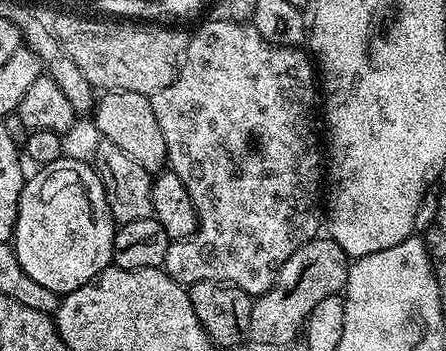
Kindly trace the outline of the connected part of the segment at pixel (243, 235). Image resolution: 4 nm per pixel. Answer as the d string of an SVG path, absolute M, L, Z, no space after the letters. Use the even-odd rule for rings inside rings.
M208 19L203 26L194 34L193 32L187 38L187 47L183 51L183 56L179 62L179 70L175 72L173 83L169 83L169 87L165 87L161 91L150 94L151 106L153 107L153 115L157 115L157 124L161 126L161 135L165 135L165 147L167 148L167 165L170 172L177 175L177 179L181 179L181 183L185 183L185 187L189 191L189 199L195 208L197 218L197 228L190 237L182 241L172 241L169 251L165 255L165 263L162 268L171 276L177 284L184 287L190 287L195 281L221 281L224 285L235 285L241 291L258 295L269 291L269 287L275 282L275 276L279 274L279 269L287 262L289 255L293 255L293 251L297 251L305 243L315 240L321 233L321 222L324 220L325 213L321 208L321 186L325 181L325 157L321 152L321 133L315 130L315 117L317 121L317 69L313 64L312 58L308 56L302 48L290 49L289 47L281 47L280 45L270 45L265 39L261 39L261 35L257 31L257 27L253 27L249 23L241 21L217 21Z

